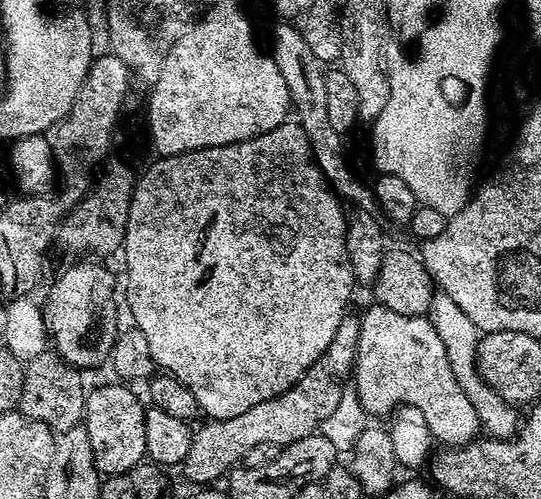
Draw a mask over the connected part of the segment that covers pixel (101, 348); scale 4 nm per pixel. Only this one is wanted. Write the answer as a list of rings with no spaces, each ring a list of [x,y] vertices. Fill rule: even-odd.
[[[75,263],[65,268],[48,289],[42,308],[50,346],[69,366],[86,369],[110,360],[120,323],[115,316],[115,279],[101,264]]]

